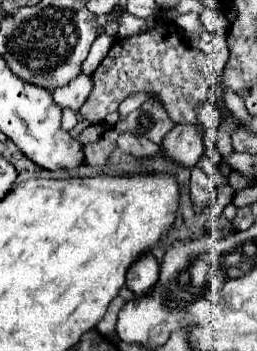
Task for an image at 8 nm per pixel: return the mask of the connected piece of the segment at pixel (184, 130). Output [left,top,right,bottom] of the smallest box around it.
[162,124,204,168]

